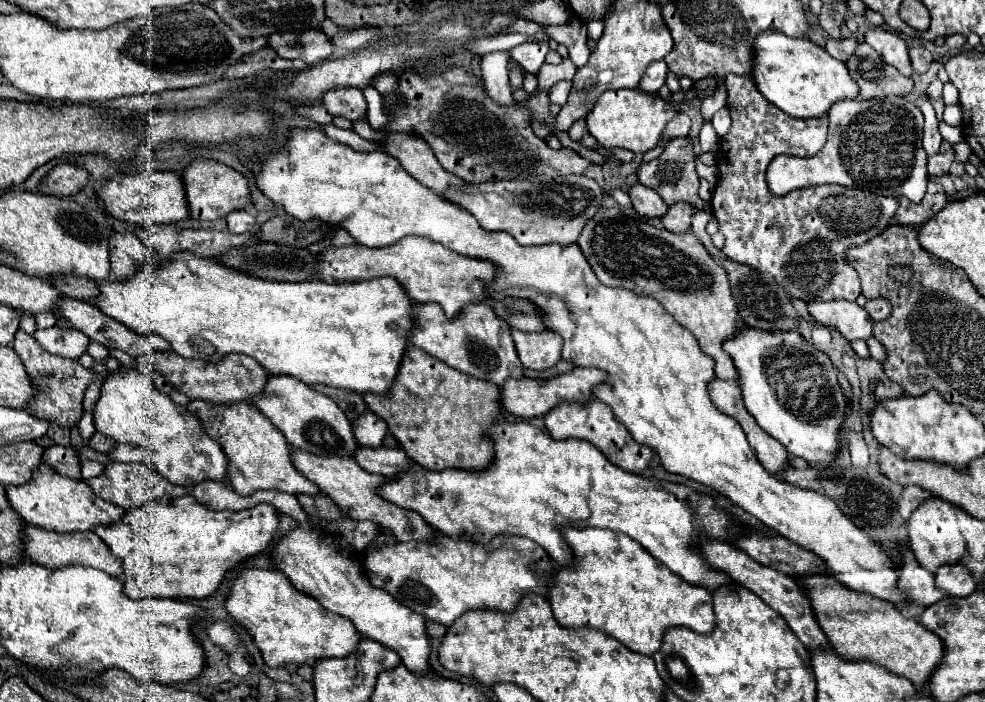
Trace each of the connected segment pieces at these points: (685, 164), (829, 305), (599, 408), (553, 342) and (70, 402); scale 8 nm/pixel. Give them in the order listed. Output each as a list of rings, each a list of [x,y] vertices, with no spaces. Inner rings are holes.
[[[679,138],[671,140],[665,146],[665,150],[663,150],[663,154],[659,158],[655,158],[649,164],[641,164],[639,166],[637,176],[639,176],[639,182],[643,186],[653,188],[665,200],[665,204],[689,202],[697,210],[709,210],[709,202],[707,200],[701,200],[699,194],[697,194],[697,190],[699,190],[699,176],[695,172],[695,154],[693,154],[691,142],[687,138],[683,138],[683,140],[679,140]]]
[[[809,302],[815,322],[839,330],[849,342],[873,336],[873,318],[857,302]]]
[[[593,400],[591,404],[579,406],[579,408],[577,408],[577,404],[561,404],[561,408],[555,408],[553,412],[549,412],[549,416],[545,416],[545,426],[547,426],[549,434],[557,440],[565,440],[565,438],[589,440],[613,464],[617,464],[619,468],[623,468],[627,472],[641,474],[653,458],[653,450],[649,446],[641,446],[641,444],[633,442],[631,434],[611,416],[611,408],[599,400]]]
[[[511,330],[515,348],[519,354],[519,360],[525,368],[531,370],[547,370],[553,368],[557,362],[561,362],[561,348],[563,340],[553,330],[537,332],[537,334],[525,334],[519,330]]]
[[[21,330],[15,332],[13,348],[21,356],[25,368],[27,368],[27,374],[33,378],[35,386],[39,388],[39,394],[33,398],[33,402],[29,406],[31,414],[35,414],[39,418],[47,418],[49,422],[57,422],[59,426],[75,426],[81,420],[83,394],[85,394],[87,386],[95,380],[93,370],[81,366],[79,362],[67,360],[67,358],[57,358],[57,356],[45,352],[43,348],[39,348],[39,344],[33,340],[33,336],[29,336]]]

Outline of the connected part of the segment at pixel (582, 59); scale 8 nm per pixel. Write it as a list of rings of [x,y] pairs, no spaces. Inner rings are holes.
[[[575,16],[575,18],[571,20],[571,24],[567,24],[567,26],[561,26],[561,28],[557,28],[557,26],[545,26],[545,28],[547,28],[549,36],[551,36],[557,44],[567,46],[569,58],[571,58],[571,62],[573,62],[577,68],[581,68],[583,64],[587,64],[591,50],[589,50],[589,46],[587,46],[587,24],[585,24],[583,20],[579,20],[579,18]]]

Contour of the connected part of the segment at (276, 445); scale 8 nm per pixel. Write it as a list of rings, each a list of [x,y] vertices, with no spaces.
[[[195,400],[189,402],[187,412],[195,414],[201,420],[207,436],[223,446],[225,454],[229,456],[229,480],[233,480],[233,488],[235,492],[241,492],[241,496],[251,496],[251,492],[259,490],[317,496],[319,490],[315,484],[293,466],[291,446],[285,436],[259,410],[253,408],[253,404],[233,404],[221,408],[203,400]]]

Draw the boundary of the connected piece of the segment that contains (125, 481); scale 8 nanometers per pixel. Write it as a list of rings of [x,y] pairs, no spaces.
[[[109,462],[101,476],[97,476],[93,480],[85,480],[85,482],[93,490],[93,494],[97,494],[99,498],[103,498],[115,506],[121,506],[125,510],[143,506],[153,498],[181,498],[181,496],[189,494],[187,488],[171,484],[157,470],[149,468],[143,462]]]

